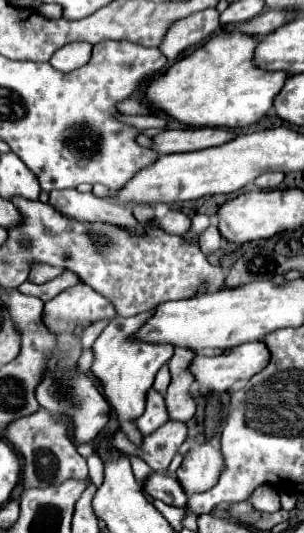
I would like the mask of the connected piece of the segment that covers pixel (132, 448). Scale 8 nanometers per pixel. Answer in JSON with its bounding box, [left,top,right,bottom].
[112,419,186,471]

